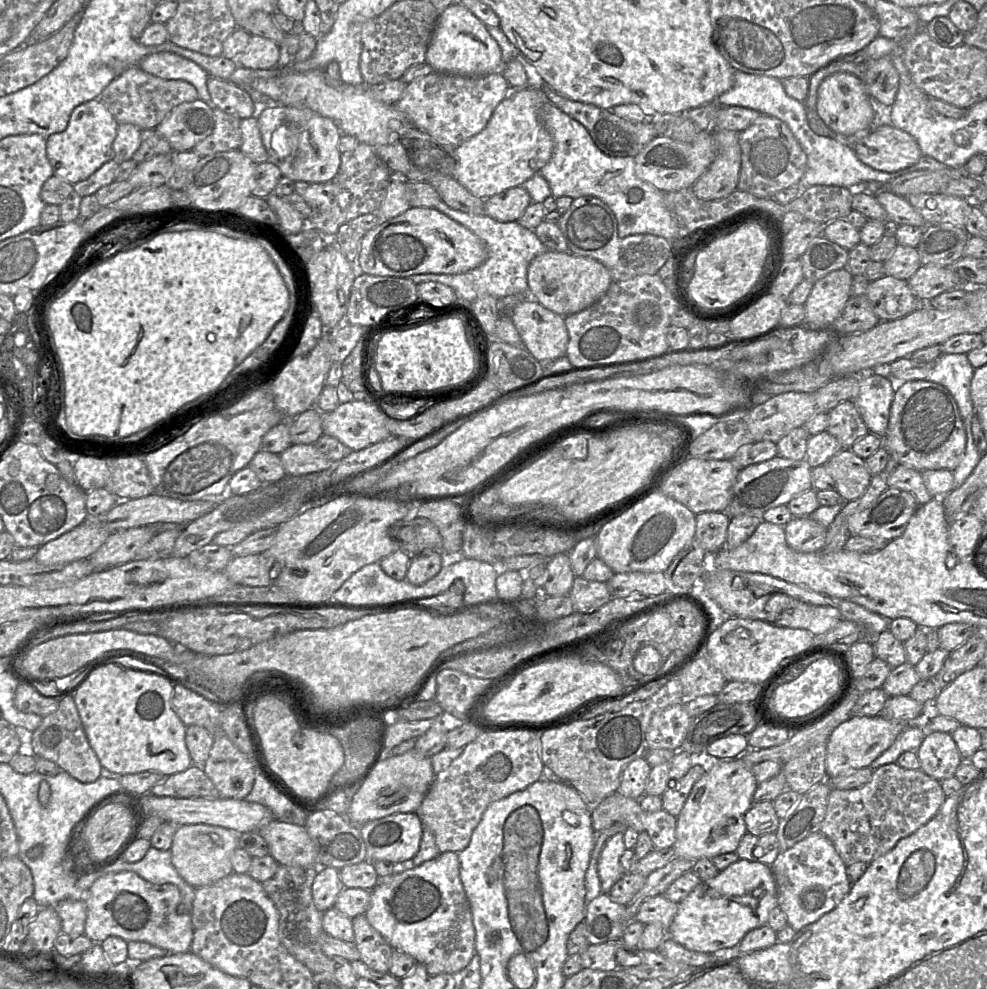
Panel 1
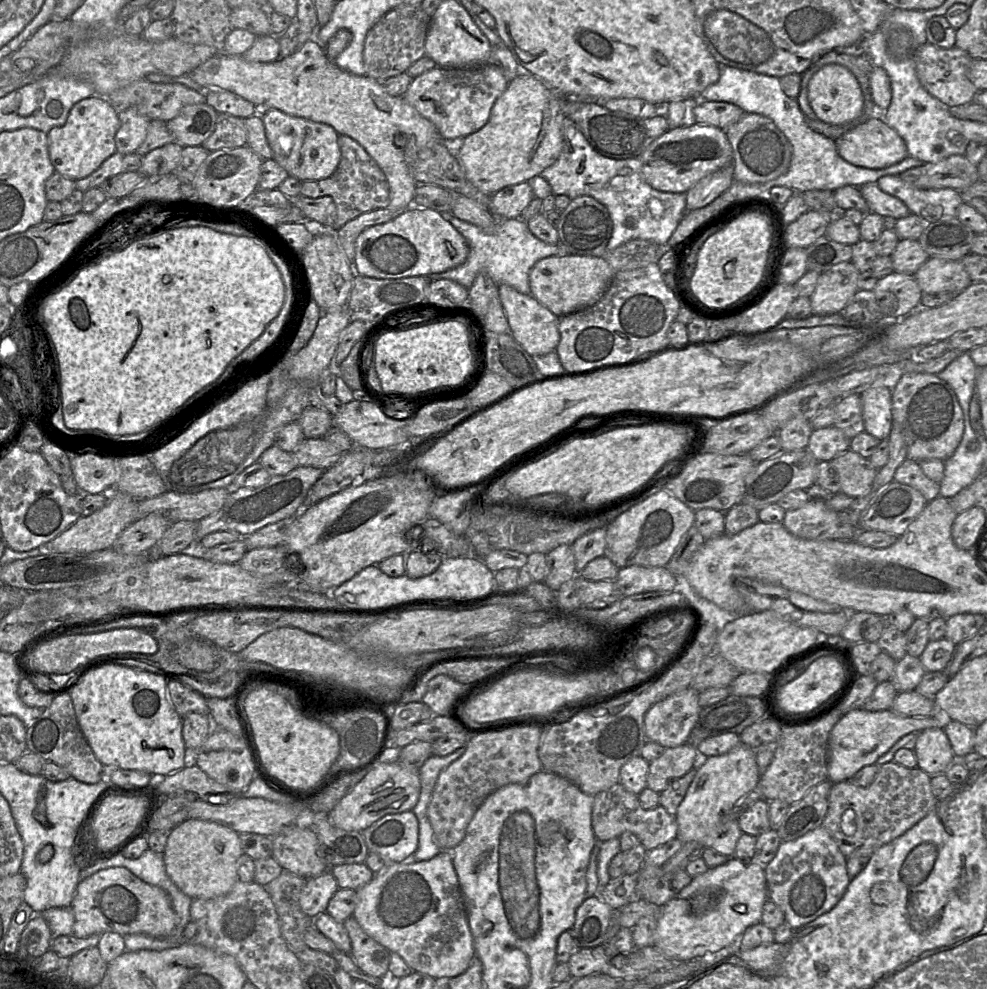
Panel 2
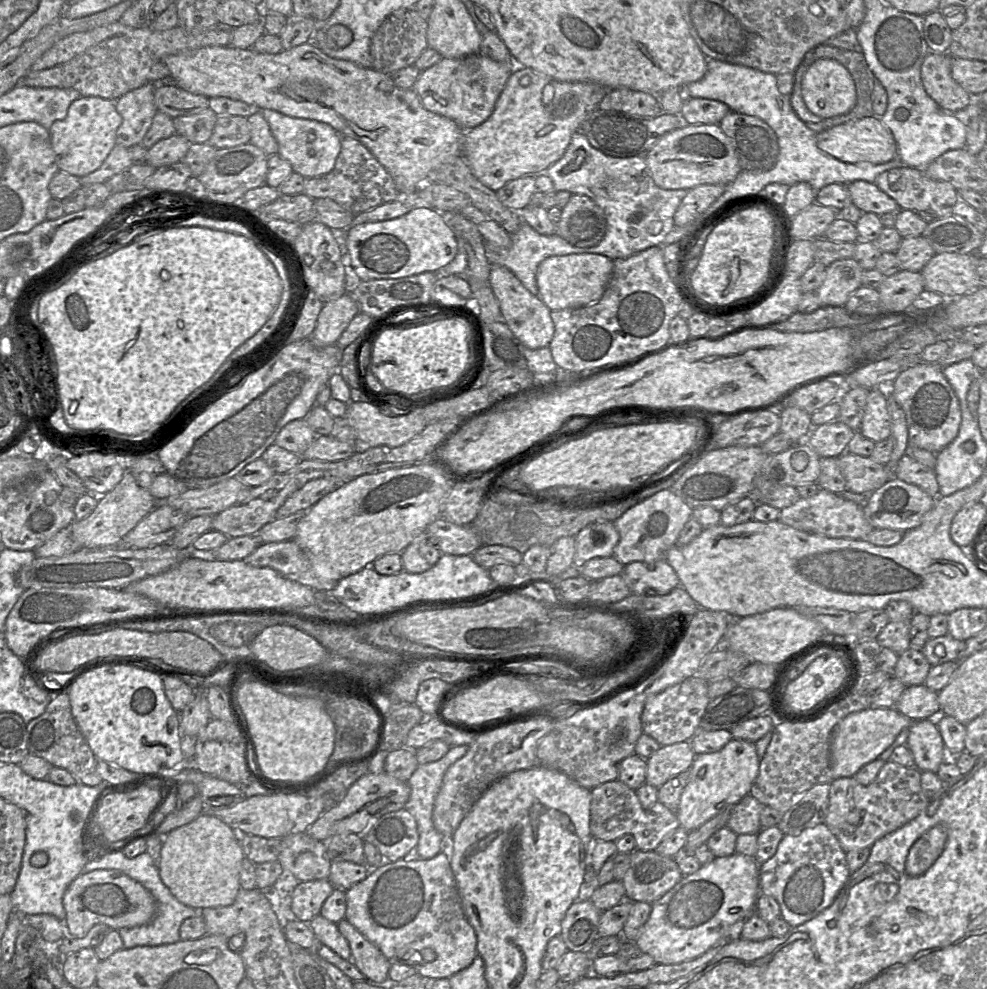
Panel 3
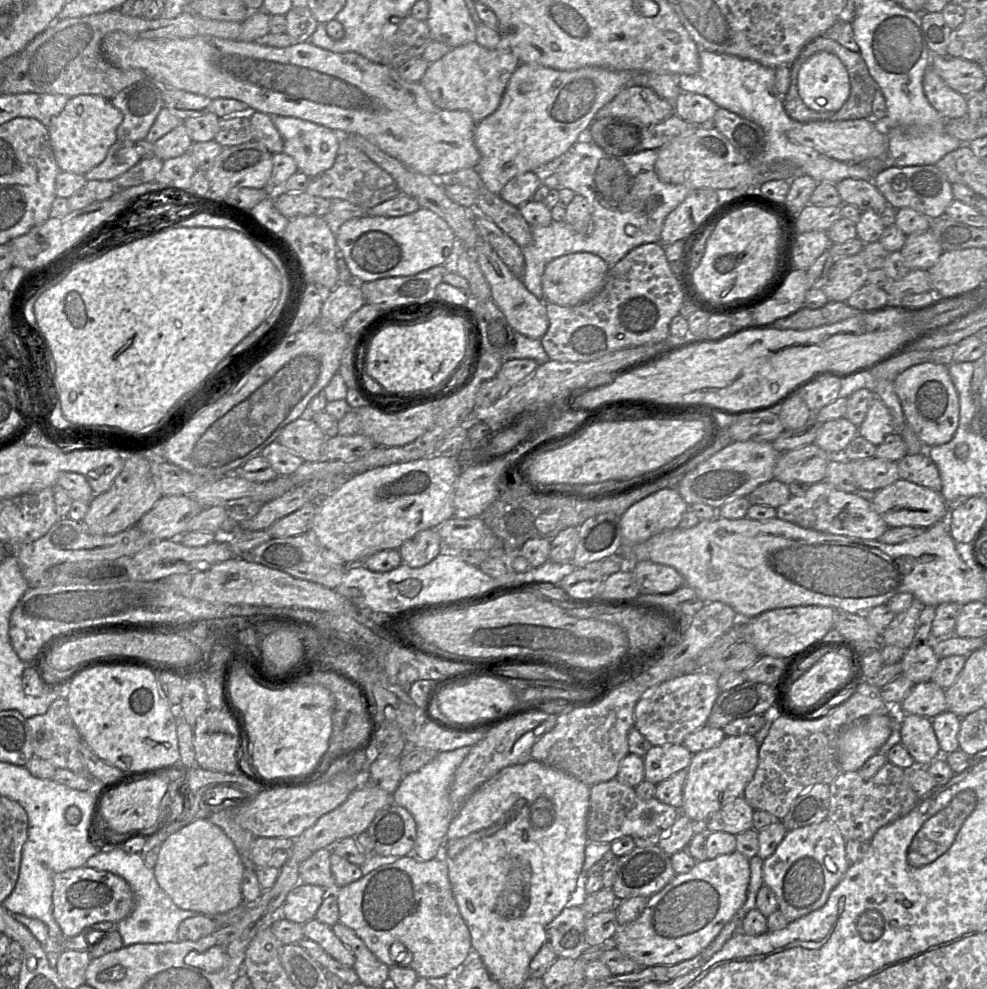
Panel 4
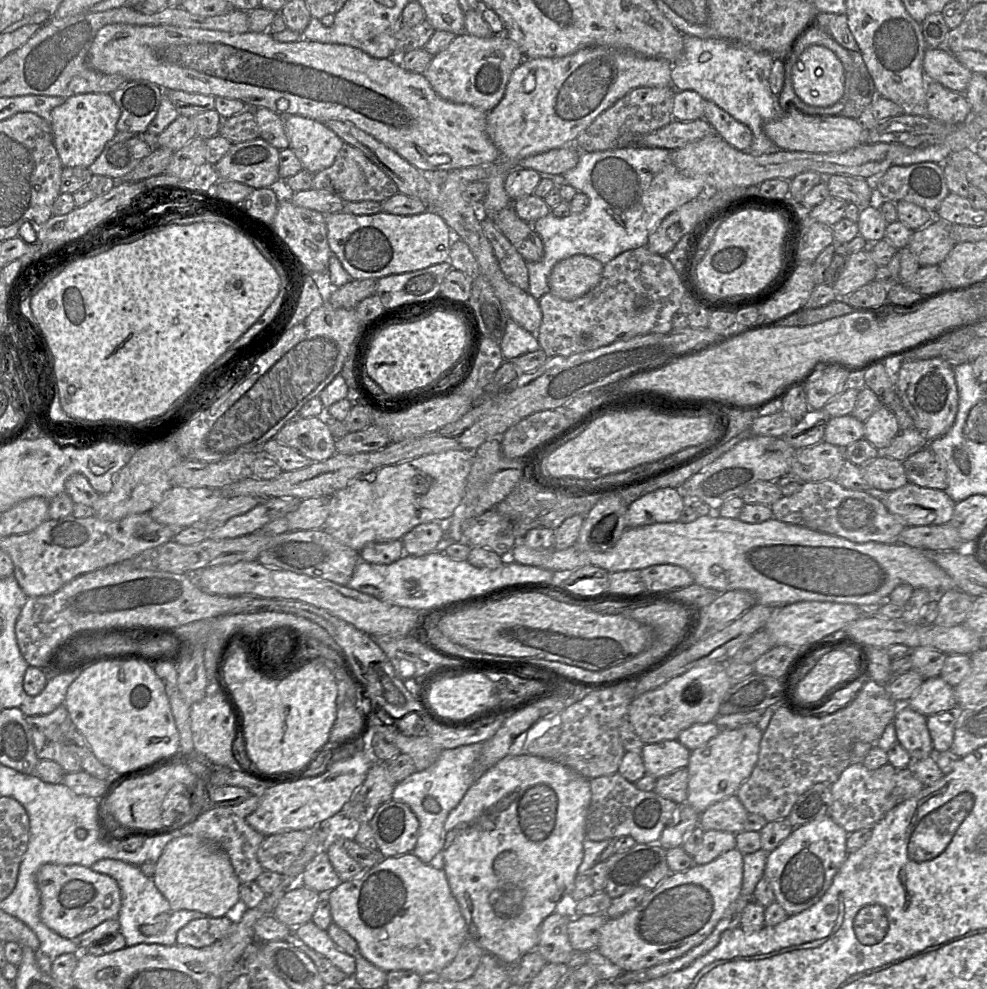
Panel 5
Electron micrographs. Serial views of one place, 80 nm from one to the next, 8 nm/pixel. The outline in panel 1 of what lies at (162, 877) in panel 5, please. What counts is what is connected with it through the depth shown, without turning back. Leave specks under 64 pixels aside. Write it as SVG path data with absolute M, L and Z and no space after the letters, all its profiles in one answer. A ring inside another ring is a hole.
M206 824L177 826L170 848L177 873L194 888L211 885L233 872L232 854L238 847L238 835L226 828Z

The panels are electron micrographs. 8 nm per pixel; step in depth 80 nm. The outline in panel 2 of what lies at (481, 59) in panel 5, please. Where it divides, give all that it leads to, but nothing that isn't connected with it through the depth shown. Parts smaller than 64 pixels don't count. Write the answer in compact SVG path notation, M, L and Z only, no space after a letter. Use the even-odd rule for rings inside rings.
M489 62L473 67L440 67L412 80L405 100L437 128L444 141L458 141L482 128L497 98L508 86L501 69Z

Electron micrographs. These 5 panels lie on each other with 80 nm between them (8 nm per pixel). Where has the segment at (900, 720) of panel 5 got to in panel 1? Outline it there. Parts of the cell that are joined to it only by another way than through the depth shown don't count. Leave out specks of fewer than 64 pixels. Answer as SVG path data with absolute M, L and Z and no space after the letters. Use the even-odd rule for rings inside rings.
M927 732L916 754L920 769L937 781L954 777L963 763L952 735L947 732Z

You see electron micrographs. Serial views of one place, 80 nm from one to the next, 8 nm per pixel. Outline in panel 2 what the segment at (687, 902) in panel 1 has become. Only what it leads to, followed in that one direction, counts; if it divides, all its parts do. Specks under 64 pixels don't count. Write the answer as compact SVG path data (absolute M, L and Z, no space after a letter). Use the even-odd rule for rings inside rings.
M731 857L726 863L709 868L684 887L674 898L661 907L657 918L654 946L674 960L690 961L709 955L729 945L737 945L744 931L762 918L763 905L768 899L764 866L756 860Z

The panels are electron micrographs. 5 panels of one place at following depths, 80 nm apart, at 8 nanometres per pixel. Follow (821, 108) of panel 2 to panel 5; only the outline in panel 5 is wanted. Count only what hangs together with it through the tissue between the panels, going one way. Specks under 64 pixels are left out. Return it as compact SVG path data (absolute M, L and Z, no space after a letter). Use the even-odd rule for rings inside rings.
M820 45L807 47L792 67L793 90L805 104L813 107L829 107L844 95L844 69L838 57L828 48Z

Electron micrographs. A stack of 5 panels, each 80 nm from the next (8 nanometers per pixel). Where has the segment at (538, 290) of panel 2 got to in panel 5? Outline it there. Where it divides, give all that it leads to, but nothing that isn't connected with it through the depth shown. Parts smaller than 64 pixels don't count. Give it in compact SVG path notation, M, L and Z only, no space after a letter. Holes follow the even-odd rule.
M585 255L559 261L549 276L550 293L572 301L589 293L600 282L604 264Z

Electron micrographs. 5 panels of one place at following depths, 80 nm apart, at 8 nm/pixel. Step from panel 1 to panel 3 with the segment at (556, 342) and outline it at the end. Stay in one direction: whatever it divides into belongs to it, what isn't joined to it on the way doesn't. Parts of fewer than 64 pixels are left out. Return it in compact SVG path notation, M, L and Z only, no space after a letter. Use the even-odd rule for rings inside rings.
M491 265L489 285L499 303L504 322L514 336L528 349L548 347L554 335L554 324L550 316L551 311L542 300L531 294L504 266Z

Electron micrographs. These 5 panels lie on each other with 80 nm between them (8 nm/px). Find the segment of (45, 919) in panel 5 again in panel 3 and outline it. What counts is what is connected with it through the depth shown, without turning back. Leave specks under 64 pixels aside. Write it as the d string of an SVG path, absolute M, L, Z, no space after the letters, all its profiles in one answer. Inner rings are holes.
M99 869L80 874L68 886L63 896L66 934L83 938L96 924L105 924L111 930L132 928L152 920L156 902L140 883L115 869Z

